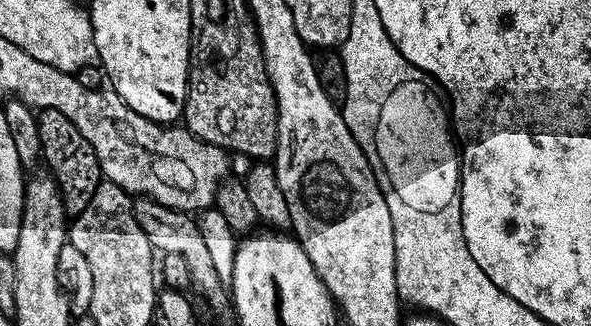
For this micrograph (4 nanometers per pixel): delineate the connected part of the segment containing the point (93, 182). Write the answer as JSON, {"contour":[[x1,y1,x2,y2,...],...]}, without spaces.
{"contour":[[41,110,37,114,39,120,39,135,41,136,41,158,48,162,50,173,59,185,63,197,63,205,67,208,68,215,80,214,93,200,93,192,97,192,101,181,99,161,85,136,77,132,77,124,69,120,69,116,61,116,56,110]]}

